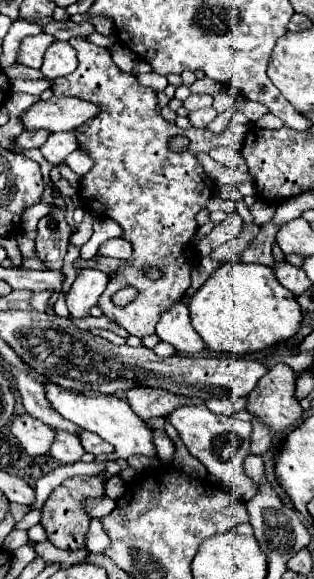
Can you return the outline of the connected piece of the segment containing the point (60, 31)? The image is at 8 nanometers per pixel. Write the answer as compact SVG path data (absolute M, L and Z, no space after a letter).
M69 18L63 20L63 22L49 22L45 28L43 28L45 34L53 34L57 40L69 40L73 36L89 36L95 32L95 26L89 24L89 22L81 22L81 24L75 24L71 22Z

